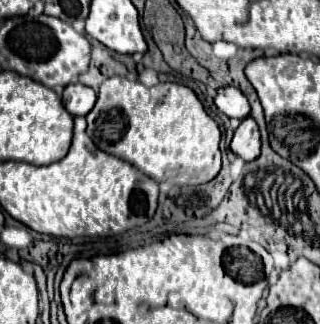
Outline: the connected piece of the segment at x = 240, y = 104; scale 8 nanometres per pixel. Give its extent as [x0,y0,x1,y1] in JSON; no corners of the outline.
[215,85,251,121]

